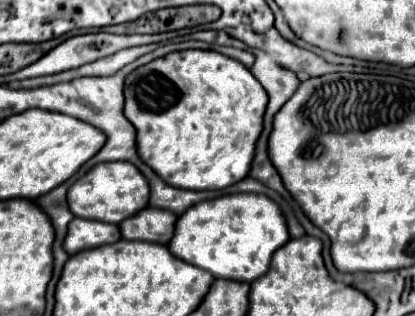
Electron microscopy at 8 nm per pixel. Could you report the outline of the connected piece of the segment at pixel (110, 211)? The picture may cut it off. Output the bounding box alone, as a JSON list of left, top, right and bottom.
[67,161,151,223]

